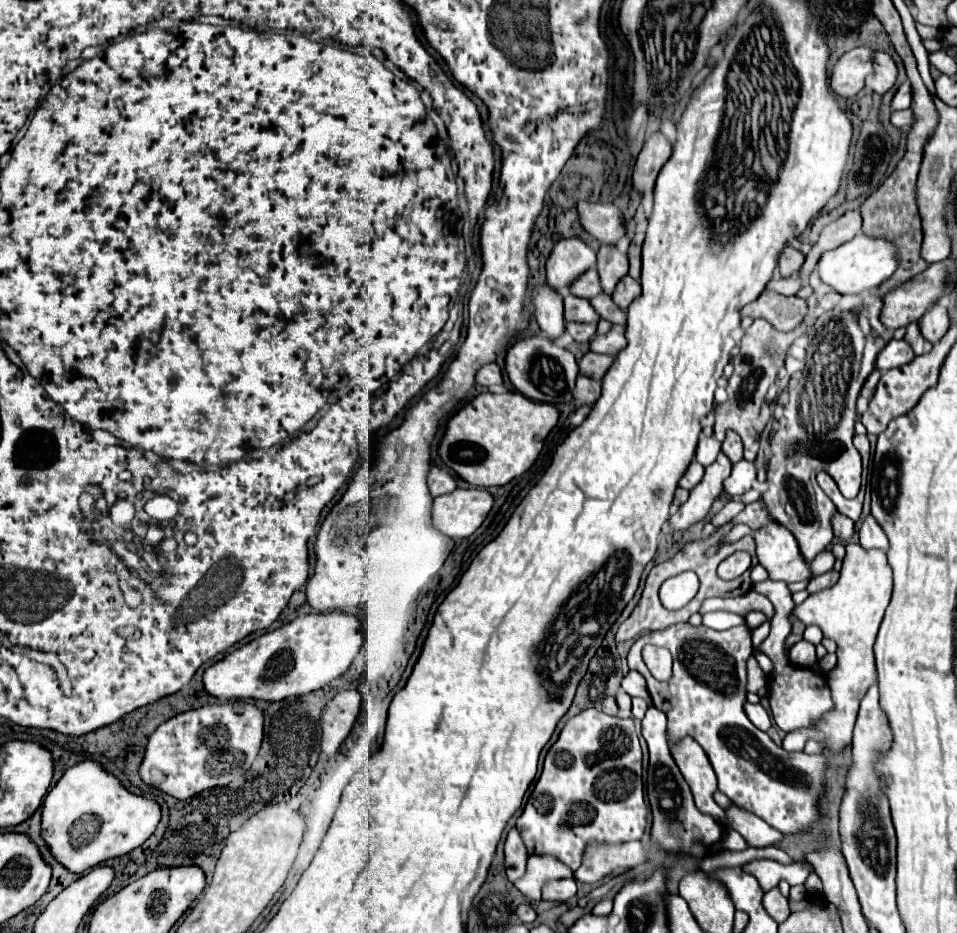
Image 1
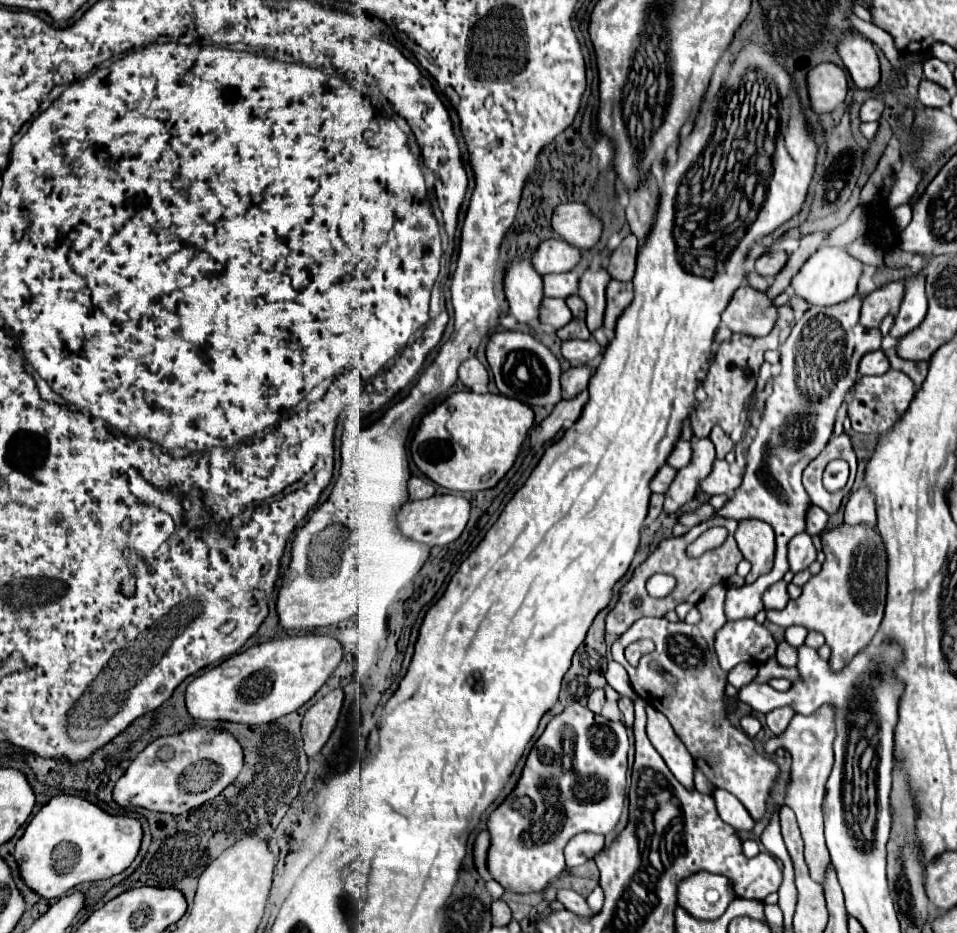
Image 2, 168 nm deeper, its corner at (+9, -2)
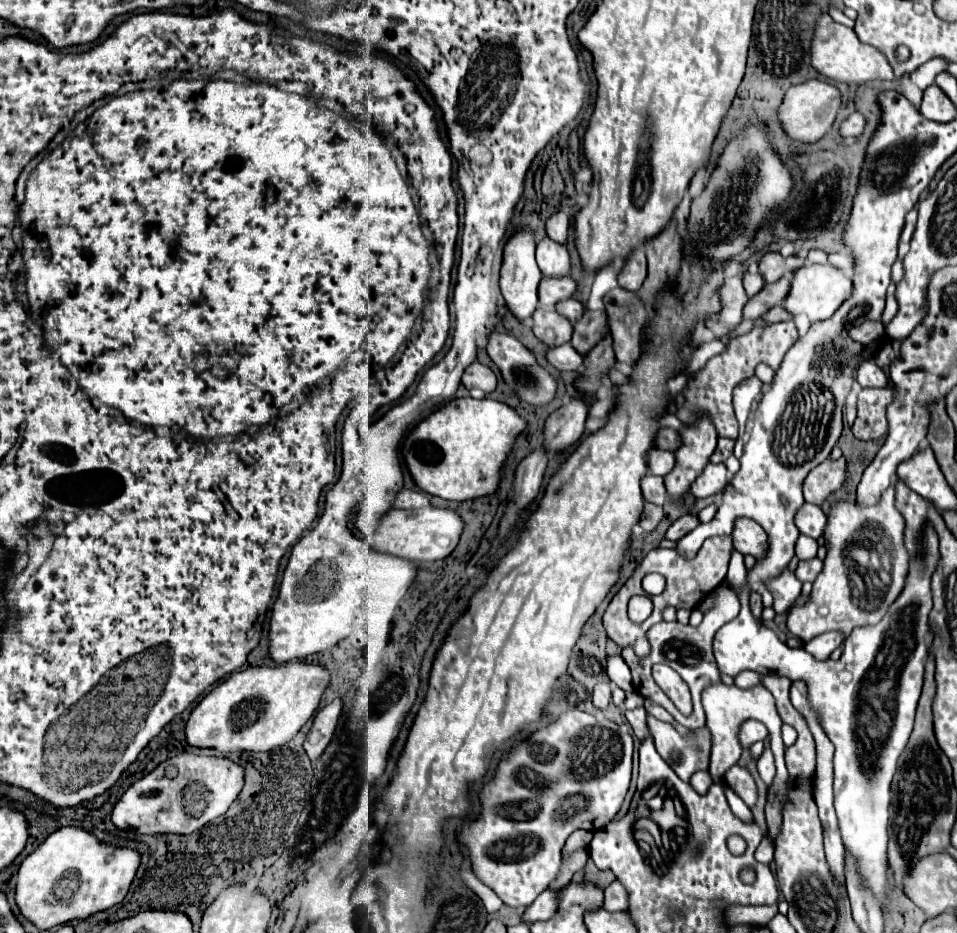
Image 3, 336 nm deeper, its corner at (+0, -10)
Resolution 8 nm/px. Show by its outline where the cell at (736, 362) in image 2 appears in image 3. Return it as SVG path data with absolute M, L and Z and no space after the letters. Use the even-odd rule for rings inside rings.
M778 322L778 324L768 324L766 328L754 328L748 334L736 336L728 342L726 350L718 356L714 356L704 370L700 370L694 378L688 380L686 388L682 390L684 402L682 406L678 406L676 416L684 422L684 424L694 424L698 422L698 416L708 416L712 420L712 424L716 426L718 436L726 436L736 440L738 438L738 420L734 416L734 408L732 408L732 392L734 388L754 376L754 370L760 362L778 368L782 364L784 354L788 352L788 348L798 340L798 332L794 322Z

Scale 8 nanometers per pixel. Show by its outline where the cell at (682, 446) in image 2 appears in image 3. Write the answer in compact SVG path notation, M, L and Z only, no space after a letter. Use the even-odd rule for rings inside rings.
M656 448L656 450L650 452L648 466L650 466L650 472L652 472L652 474L656 474L656 476L666 476L666 474L670 474L672 468L676 466L676 456L674 456L674 452Z

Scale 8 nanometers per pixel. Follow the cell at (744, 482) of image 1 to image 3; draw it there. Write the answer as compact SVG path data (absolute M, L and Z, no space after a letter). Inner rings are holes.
M708 464L708 468L704 468L704 472L692 484L692 494L696 498L718 496L726 490L730 480L732 474L728 472L728 468L724 468L724 464Z

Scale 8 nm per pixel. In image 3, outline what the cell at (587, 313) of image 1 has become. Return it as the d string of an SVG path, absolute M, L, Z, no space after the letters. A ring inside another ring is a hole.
M536 310L534 312L534 334L546 346L562 346L570 342L572 324L568 318L558 314L556 310Z

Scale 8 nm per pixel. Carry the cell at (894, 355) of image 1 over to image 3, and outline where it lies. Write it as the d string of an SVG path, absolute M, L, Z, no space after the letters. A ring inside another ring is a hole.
M872 358L860 364L860 368L856 370L856 380L862 388L884 388L890 382L888 374Z

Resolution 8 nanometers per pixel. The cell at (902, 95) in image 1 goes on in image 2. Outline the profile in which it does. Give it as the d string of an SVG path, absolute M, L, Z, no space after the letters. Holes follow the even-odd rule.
M867 100L859 108L859 120L861 122L875 122L883 112L883 102L881 100Z

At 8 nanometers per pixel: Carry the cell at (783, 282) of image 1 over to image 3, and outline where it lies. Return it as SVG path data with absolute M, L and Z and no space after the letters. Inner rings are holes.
M746 272L744 274L744 288L748 296L756 296L764 288L764 278L758 272Z

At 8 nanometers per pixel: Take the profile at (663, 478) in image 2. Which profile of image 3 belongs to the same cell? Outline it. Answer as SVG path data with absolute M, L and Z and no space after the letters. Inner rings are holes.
M648 474L642 480L642 492L644 492L644 500L662 506L666 502L666 486L664 486L664 478L662 476L654 476Z

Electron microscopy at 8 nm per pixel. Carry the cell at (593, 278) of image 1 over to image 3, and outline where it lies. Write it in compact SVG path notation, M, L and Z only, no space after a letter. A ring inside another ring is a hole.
M570 276L564 278L544 278L540 282L540 306L542 308L554 308L558 302L572 298L576 292L576 282Z

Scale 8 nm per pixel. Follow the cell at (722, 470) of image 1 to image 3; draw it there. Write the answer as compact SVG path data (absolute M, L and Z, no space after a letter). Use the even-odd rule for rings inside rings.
M700 420L700 424L686 426L680 430L682 446L676 452L676 468L664 476L666 478L666 492L672 502L680 500L690 492L696 476L700 476L710 462L710 456L716 450L718 434L708 424L708 420Z

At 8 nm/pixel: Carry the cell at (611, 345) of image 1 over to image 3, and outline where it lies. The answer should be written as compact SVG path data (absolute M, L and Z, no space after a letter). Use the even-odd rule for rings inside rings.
M570 344L558 346L558 348L550 348L548 350L548 362L558 368L558 370L578 370L584 372L586 364L584 364L586 356L582 356L580 352L576 352Z

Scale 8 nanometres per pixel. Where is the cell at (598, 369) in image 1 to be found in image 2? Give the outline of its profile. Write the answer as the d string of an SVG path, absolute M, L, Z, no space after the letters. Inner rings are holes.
M573 366L561 376L561 396L563 400L575 398L579 392L583 392L589 384L591 368L589 366Z

